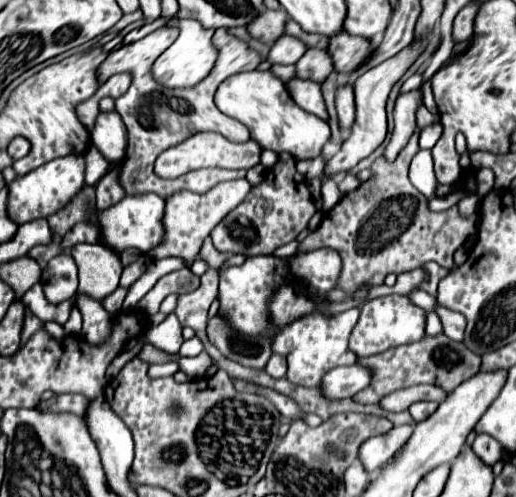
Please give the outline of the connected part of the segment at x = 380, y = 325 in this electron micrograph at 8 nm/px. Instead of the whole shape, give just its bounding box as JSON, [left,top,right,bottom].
[349,295,425,359]

